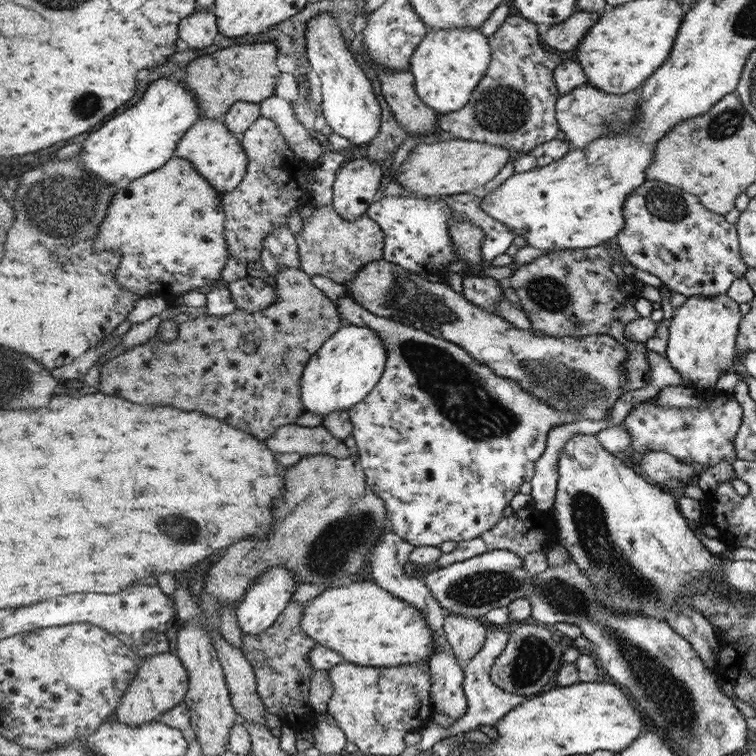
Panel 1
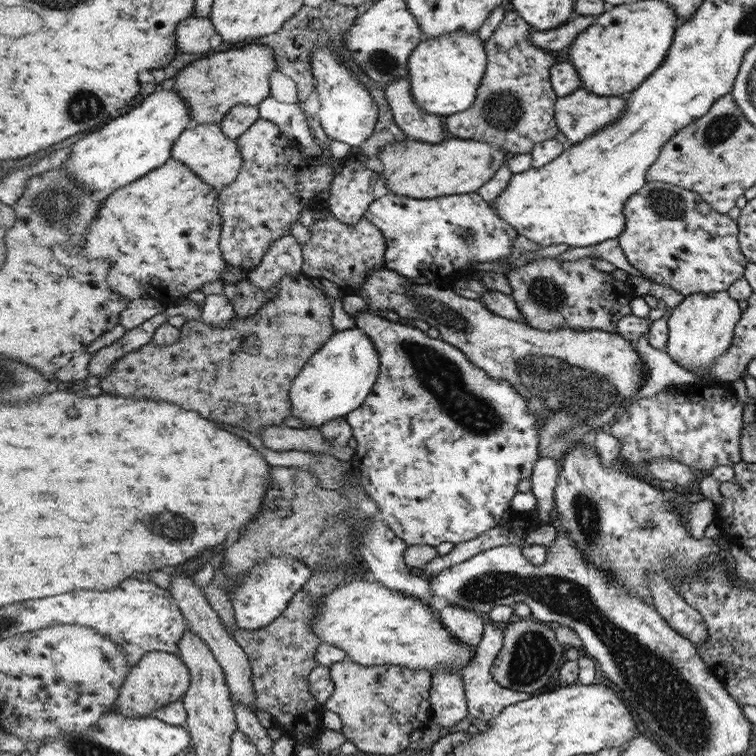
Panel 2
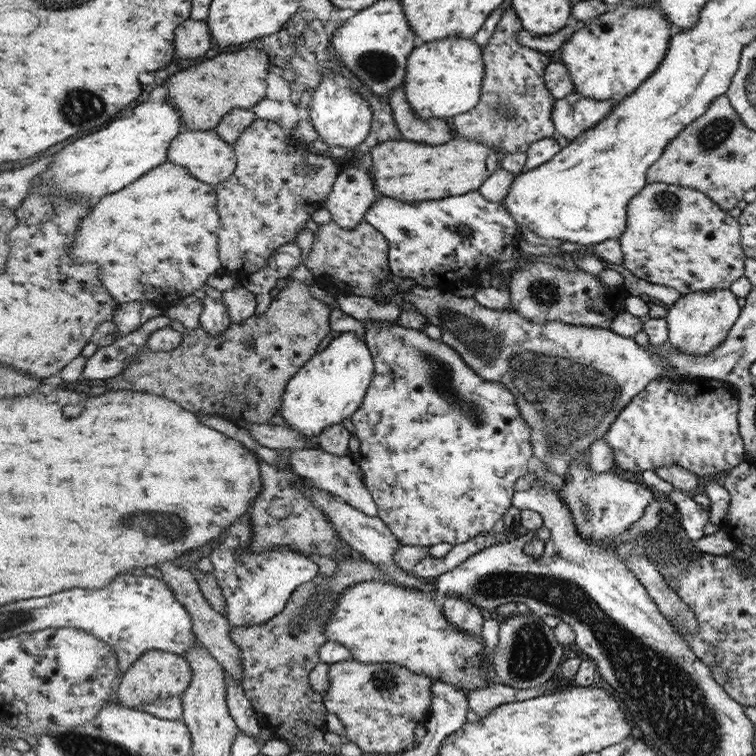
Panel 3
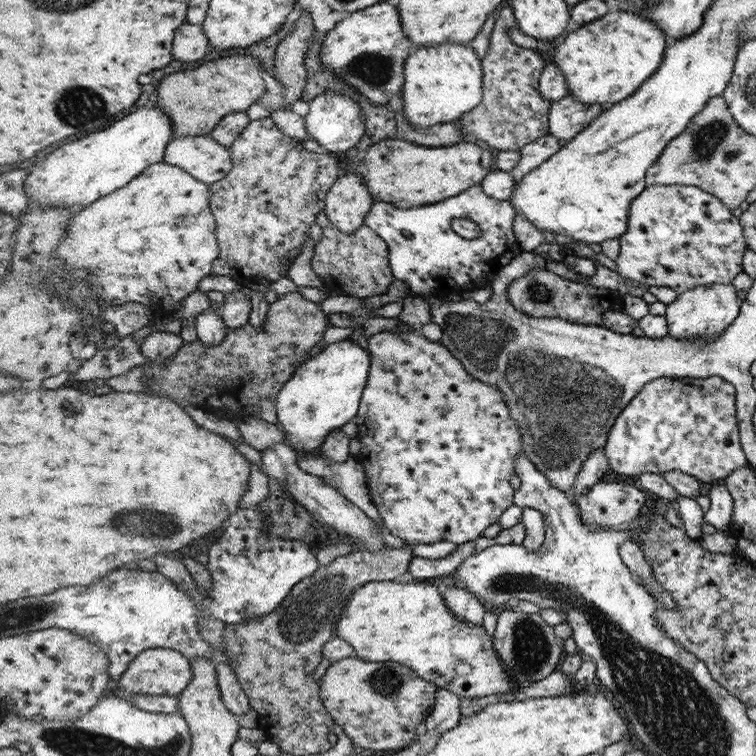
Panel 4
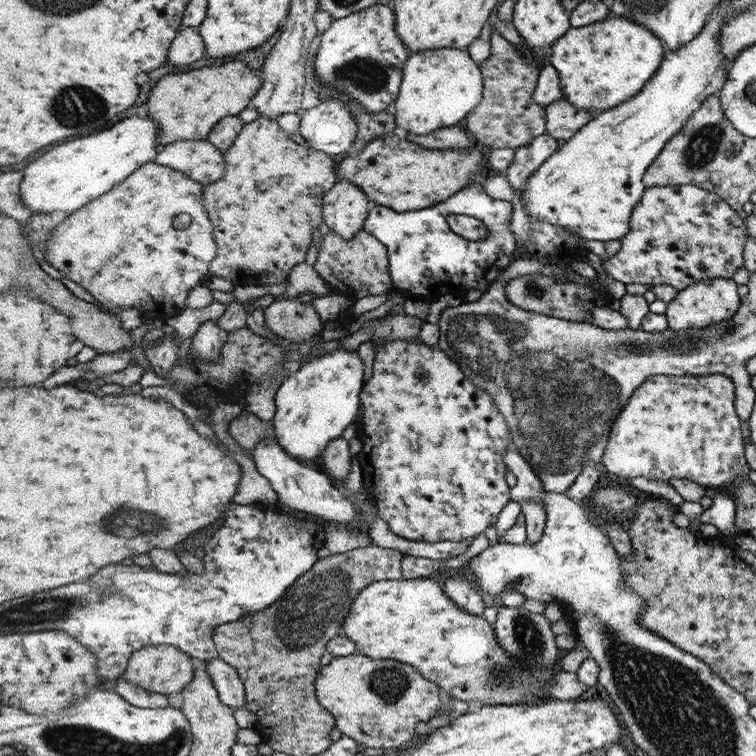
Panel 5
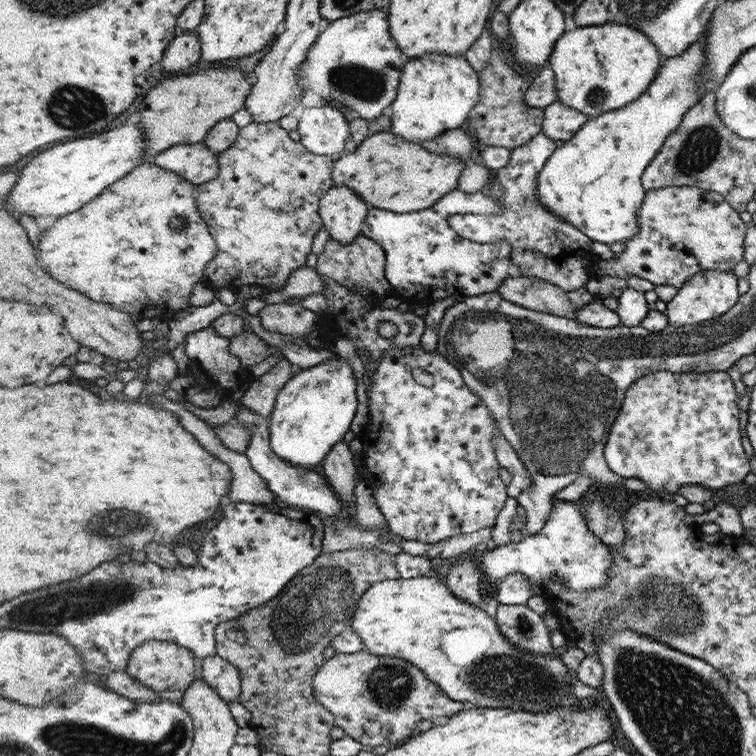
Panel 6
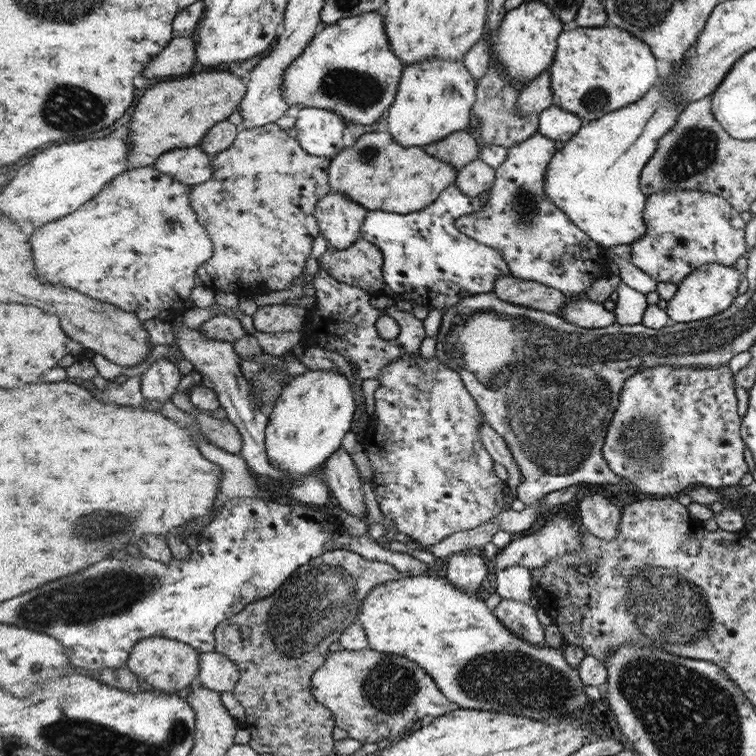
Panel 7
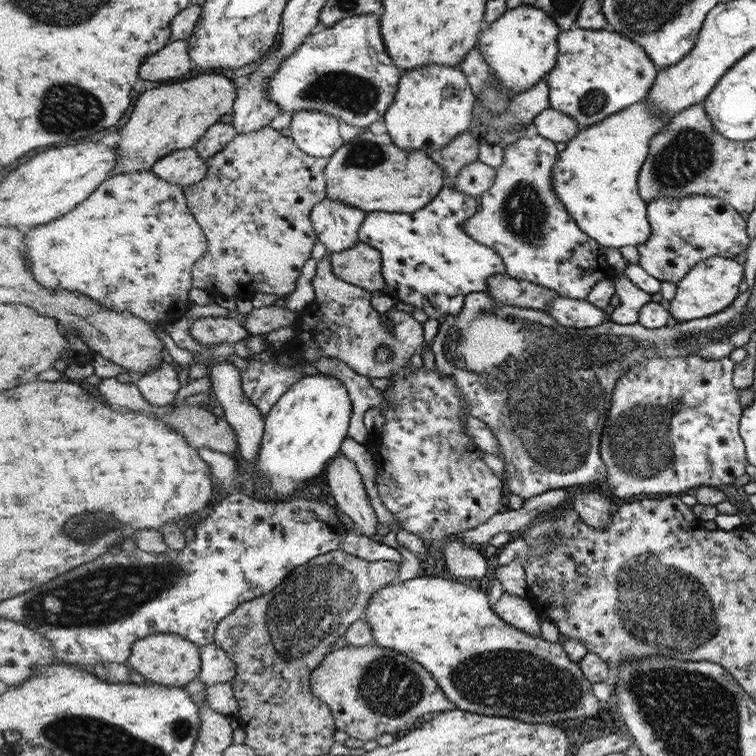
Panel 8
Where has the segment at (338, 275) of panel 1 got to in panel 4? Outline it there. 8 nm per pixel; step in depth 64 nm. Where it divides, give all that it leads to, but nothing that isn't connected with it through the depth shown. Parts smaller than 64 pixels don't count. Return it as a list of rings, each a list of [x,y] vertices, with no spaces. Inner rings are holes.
[[[367,225],[352,234],[340,232],[334,226],[324,228],[322,238],[313,250],[311,265],[316,275],[324,282],[332,282],[342,289],[344,295],[360,299],[385,294],[395,280],[391,272],[387,241]]]

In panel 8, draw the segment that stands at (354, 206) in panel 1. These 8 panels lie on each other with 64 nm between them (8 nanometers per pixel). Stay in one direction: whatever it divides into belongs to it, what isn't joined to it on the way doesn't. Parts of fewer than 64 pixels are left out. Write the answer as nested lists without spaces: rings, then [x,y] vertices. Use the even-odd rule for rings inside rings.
[[[330,198],[323,199],[311,212],[316,236],[319,236],[327,252],[344,252],[355,247],[364,216],[364,210]]]

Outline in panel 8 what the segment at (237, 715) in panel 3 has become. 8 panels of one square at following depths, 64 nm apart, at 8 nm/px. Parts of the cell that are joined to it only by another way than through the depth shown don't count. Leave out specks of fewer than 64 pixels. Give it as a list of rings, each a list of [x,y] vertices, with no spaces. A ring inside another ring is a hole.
[[[217,643],[201,646],[203,672],[200,679],[207,686],[230,683],[236,676],[236,664]]]

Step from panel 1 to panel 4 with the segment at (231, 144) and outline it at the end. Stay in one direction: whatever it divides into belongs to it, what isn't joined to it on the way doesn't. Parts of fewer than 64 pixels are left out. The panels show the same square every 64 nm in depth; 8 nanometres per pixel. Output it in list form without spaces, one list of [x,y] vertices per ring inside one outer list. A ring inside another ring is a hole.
[[[213,134],[180,136],[168,145],[164,163],[191,172],[198,180],[213,185],[224,180],[232,170],[232,154]]]

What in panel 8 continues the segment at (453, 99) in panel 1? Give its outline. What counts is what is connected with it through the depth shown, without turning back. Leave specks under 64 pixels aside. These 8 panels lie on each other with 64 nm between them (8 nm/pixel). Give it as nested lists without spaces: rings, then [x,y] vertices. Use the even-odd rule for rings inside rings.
[[[426,64],[404,71],[395,100],[384,116],[391,140],[404,150],[440,150],[470,128],[476,101],[462,68]]]

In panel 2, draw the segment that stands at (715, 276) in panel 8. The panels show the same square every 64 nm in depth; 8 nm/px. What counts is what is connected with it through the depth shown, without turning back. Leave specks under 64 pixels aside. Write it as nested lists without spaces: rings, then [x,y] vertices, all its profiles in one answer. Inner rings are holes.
[[[727,291],[694,293],[686,296],[669,315],[667,326],[670,329],[670,339],[667,341],[667,354],[684,369],[696,373],[700,380],[712,382],[712,374],[708,372],[714,360],[723,356],[731,347],[736,324],[739,324],[740,306]]]

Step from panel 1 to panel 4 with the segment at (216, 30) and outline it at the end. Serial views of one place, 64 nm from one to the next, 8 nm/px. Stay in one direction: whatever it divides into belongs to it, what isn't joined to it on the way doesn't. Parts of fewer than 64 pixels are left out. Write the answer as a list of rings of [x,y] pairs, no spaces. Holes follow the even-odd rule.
[[[186,22],[179,28],[175,38],[175,65],[182,62],[200,62],[202,58],[213,51],[206,28],[200,24]]]

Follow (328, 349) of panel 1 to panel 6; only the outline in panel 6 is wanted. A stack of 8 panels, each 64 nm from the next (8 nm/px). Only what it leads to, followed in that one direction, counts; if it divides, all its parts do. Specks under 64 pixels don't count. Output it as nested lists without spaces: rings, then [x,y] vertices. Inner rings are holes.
[[[344,358],[326,360],[322,364],[306,369],[296,369],[290,380],[282,386],[278,393],[271,416],[268,418],[270,432],[270,448],[276,456],[284,458],[284,462],[312,470],[316,468],[334,448],[334,444],[342,441],[350,430],[350,424],[356,414],[358,398],[356,396],[357,380],[352,367]]]

